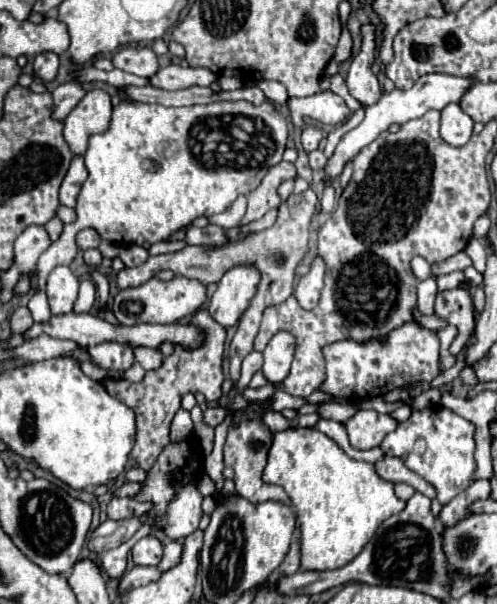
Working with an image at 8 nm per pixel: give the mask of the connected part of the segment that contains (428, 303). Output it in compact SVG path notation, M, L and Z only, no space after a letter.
M430 276L422 282L418 282L418 308L422 314L432 314L436 292L438 292L436 276Z

